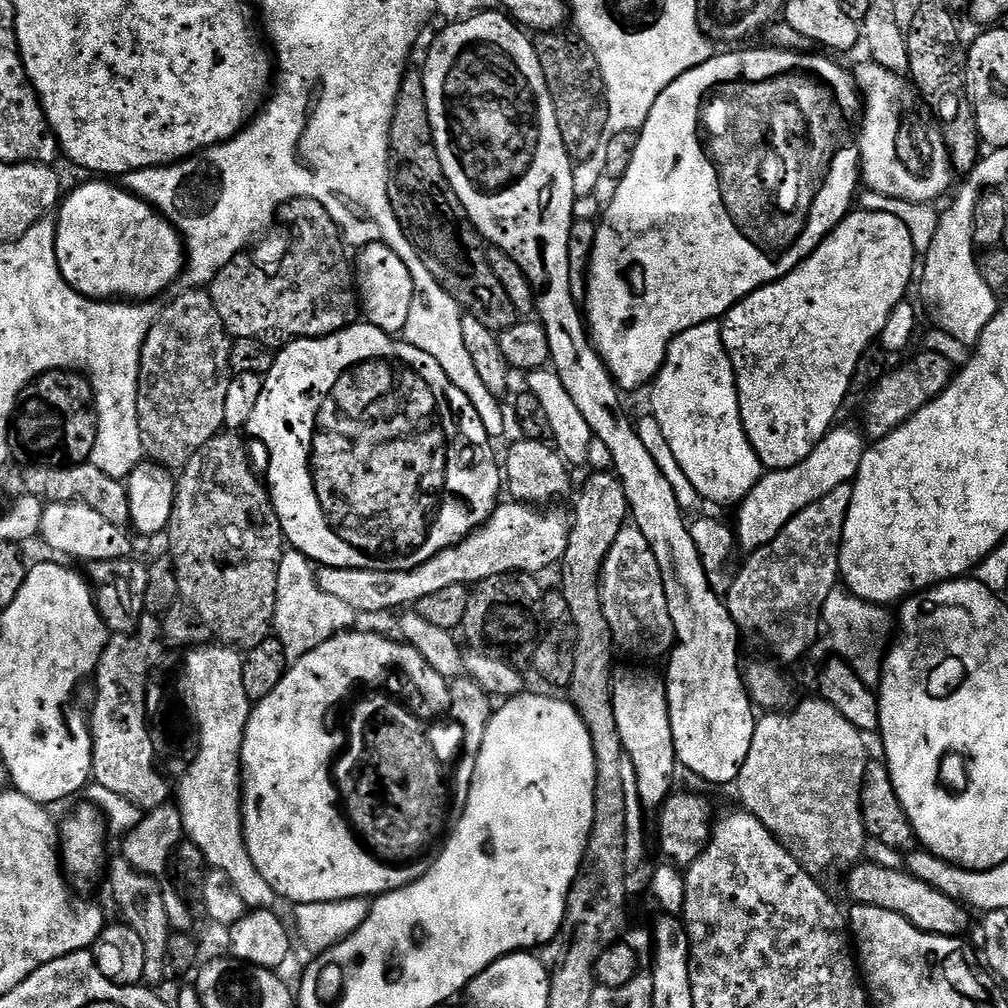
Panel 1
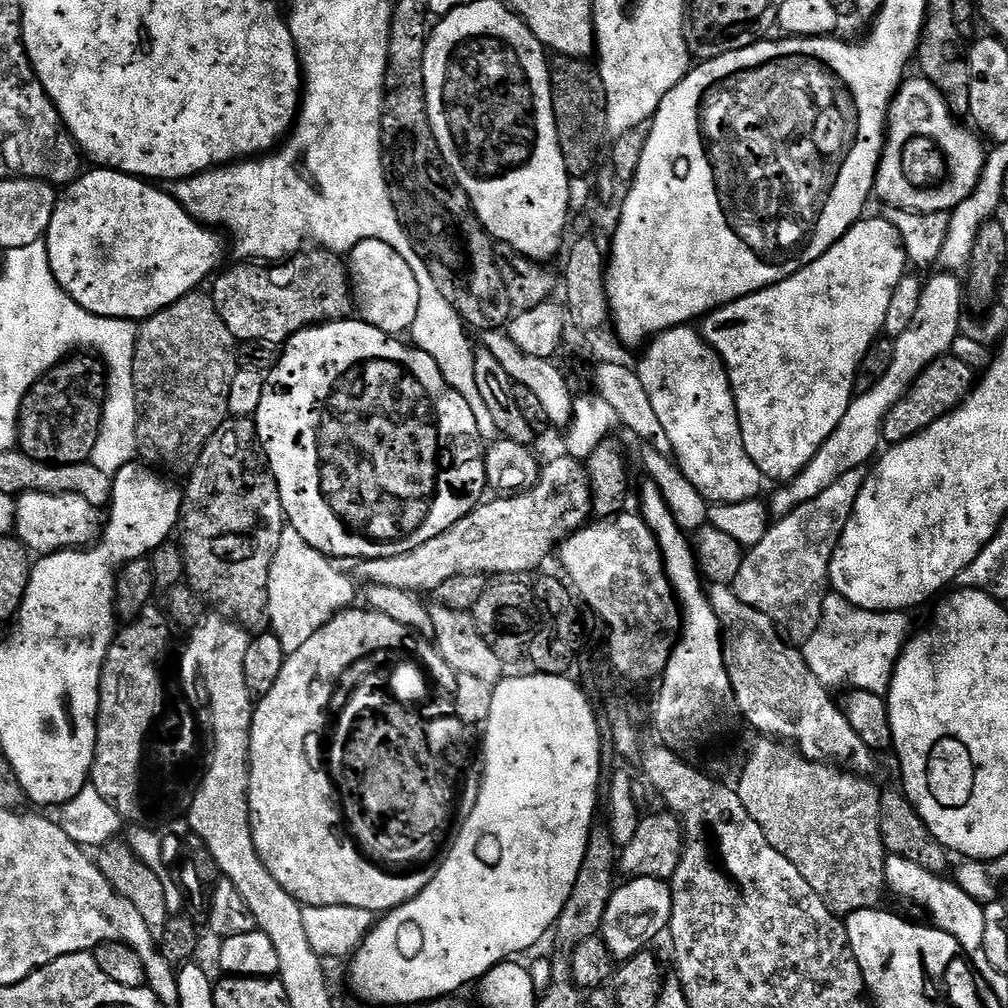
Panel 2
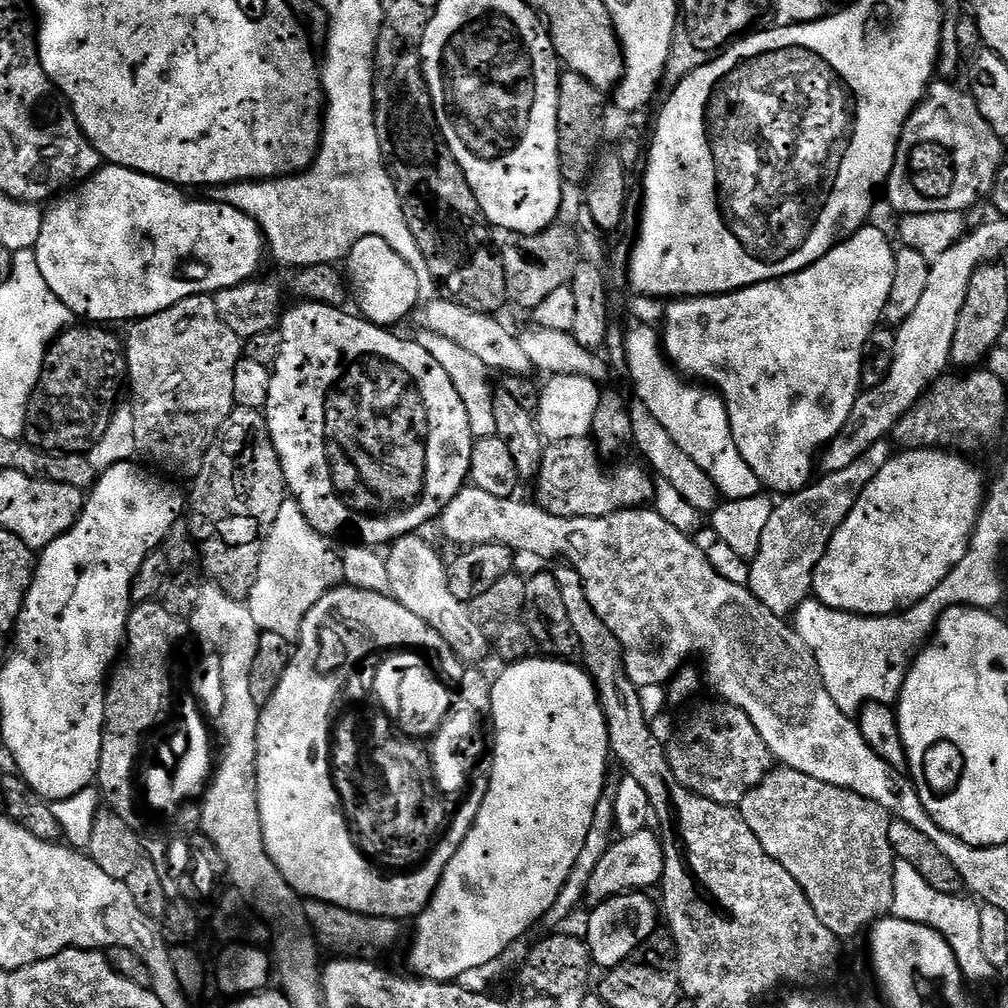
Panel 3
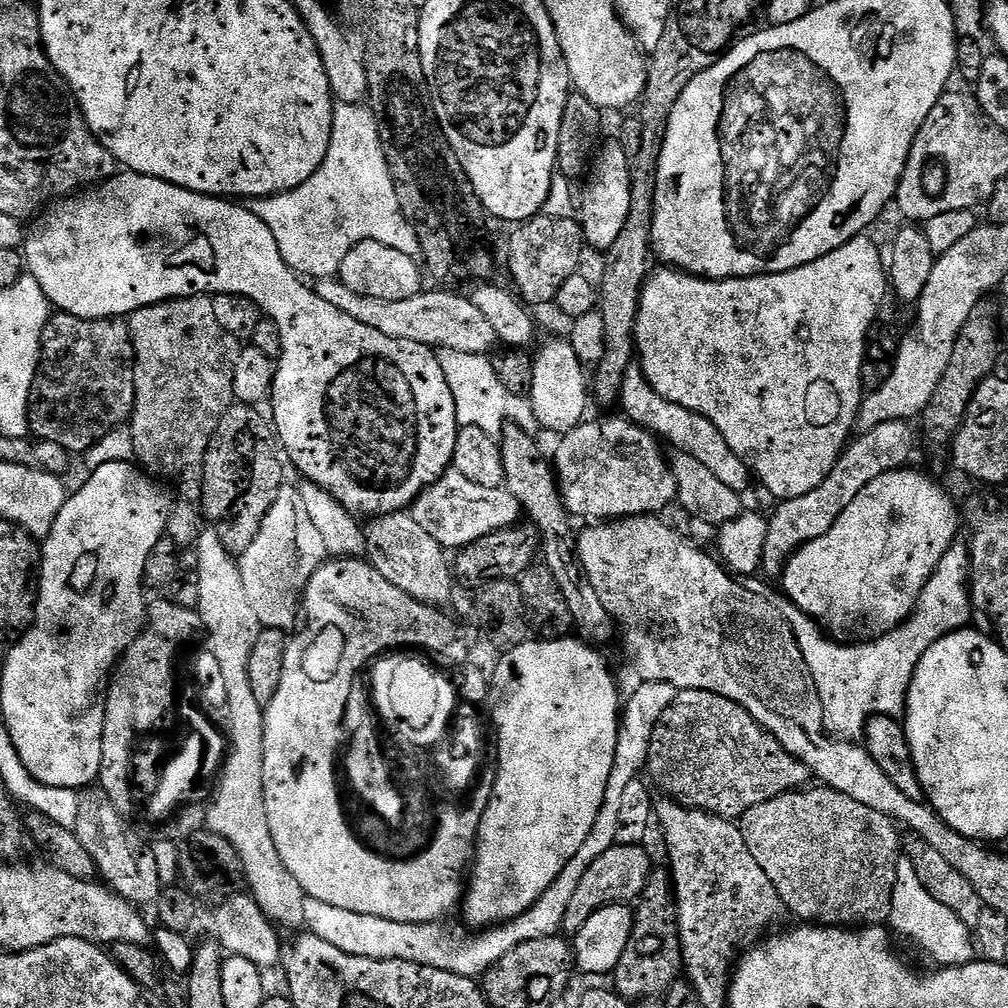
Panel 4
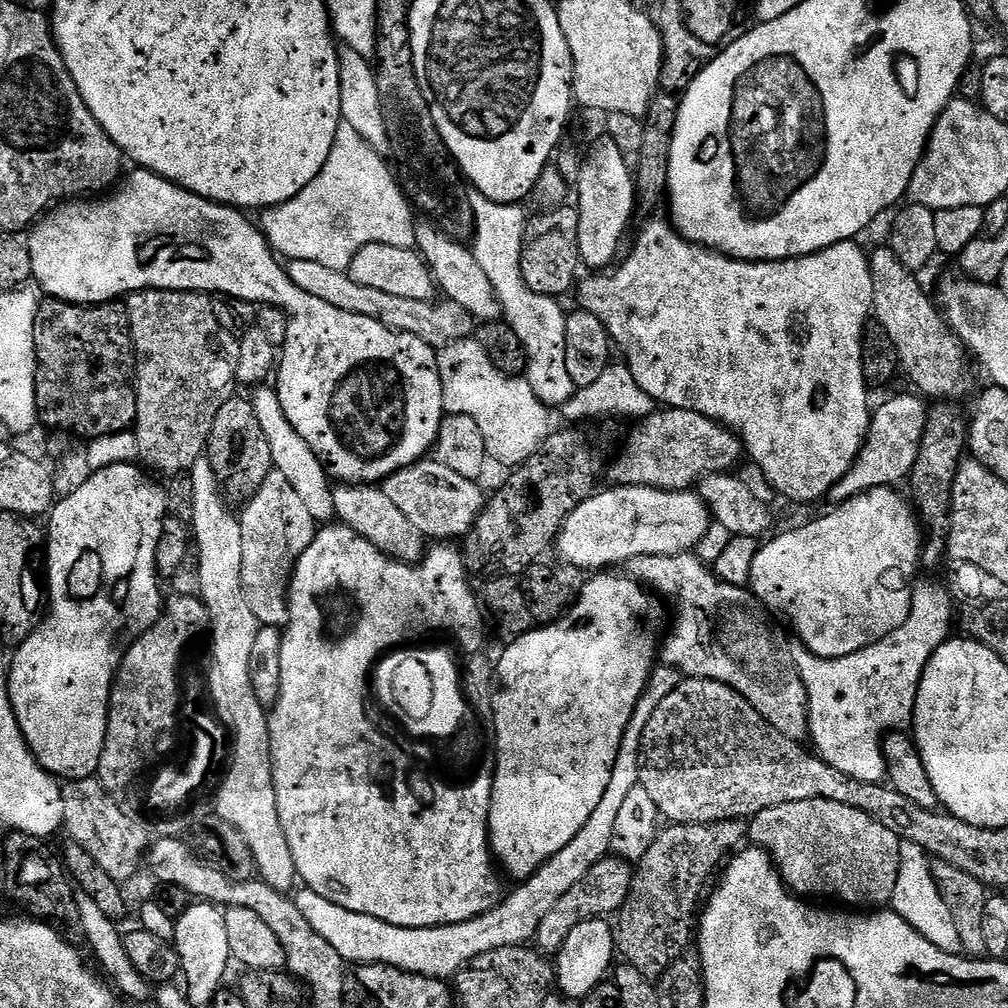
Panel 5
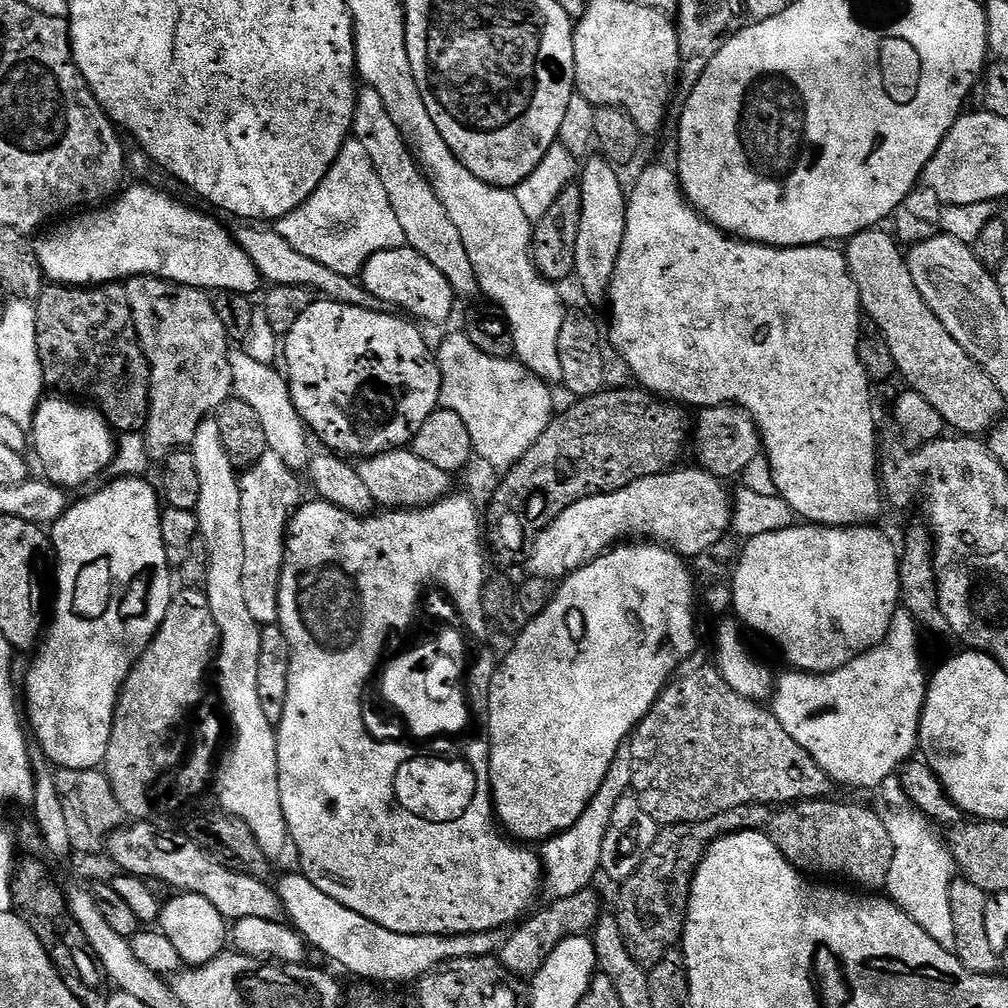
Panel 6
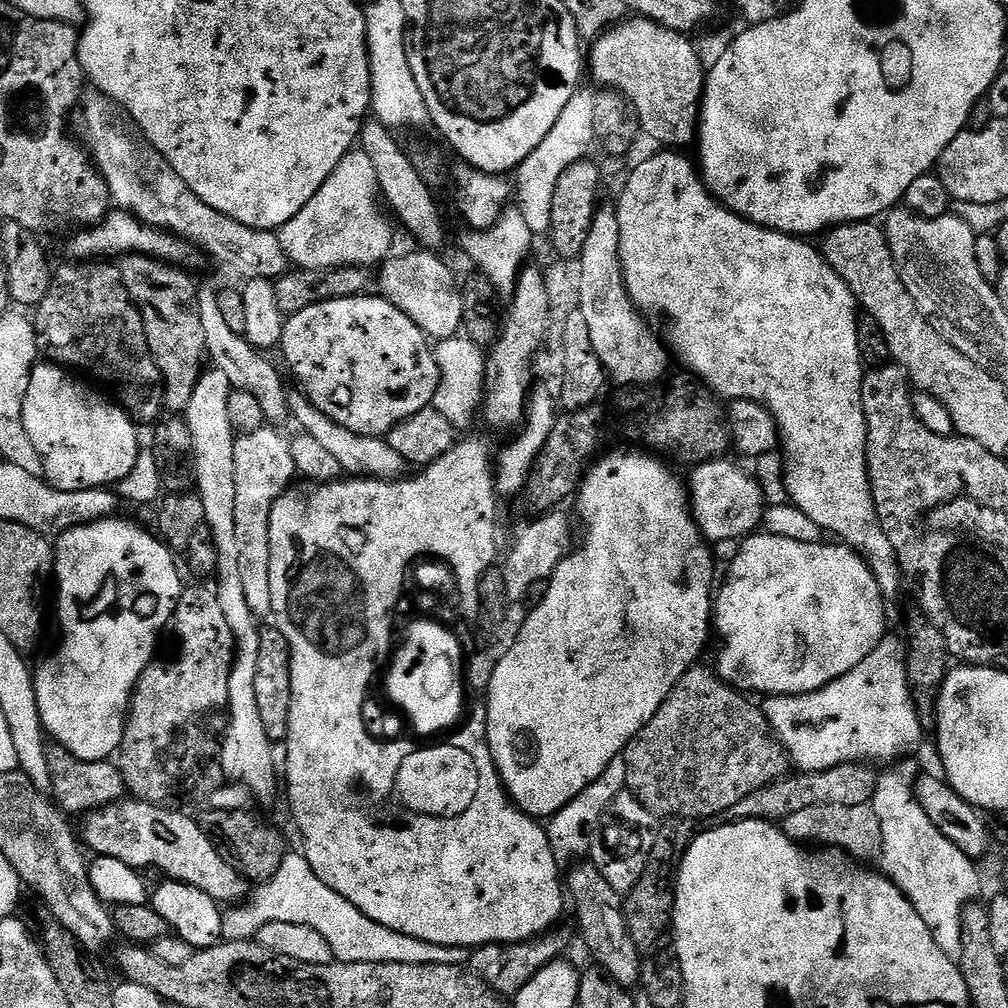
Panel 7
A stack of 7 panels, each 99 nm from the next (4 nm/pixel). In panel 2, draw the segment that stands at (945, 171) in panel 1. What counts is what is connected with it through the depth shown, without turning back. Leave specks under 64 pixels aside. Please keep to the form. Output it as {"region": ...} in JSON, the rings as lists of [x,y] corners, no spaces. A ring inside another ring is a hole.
{"region":[[[923,78],[905,79],[888,107],[884,153],[880,156],[880,165],[876,171],[875,199],[880,199],[881,205],[901,208],[907,212],[950,213],[973,195],[979,179],[982,178],[986,148],[980,145],[981,137],[971,127],[963,128],[959,123],[963,124],[954,115],[943,94],[930,81]],[[915,136],[925,136],[933,140],[943,159],[948,159],[948,177],[937,188],[919,188],[908,177],[911,175],[905,169],[902,150],[906,150],[906,142],[910,142]]]}

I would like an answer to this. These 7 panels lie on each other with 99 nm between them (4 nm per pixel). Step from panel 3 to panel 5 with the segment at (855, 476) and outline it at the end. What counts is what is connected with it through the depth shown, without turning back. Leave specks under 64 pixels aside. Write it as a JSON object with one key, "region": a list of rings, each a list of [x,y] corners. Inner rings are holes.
{"region":[[[919,395],[896,396],[893,400],[888,400],[880,409],[871,413],[868,422],[868,433],[864,439],[862,450],[858,458],[850,466],[850,470],[841,478],[827,495],[827,499],[833,505],[844,504],[850,498],[860,496],[864,492],[869,492],[875,488],[891,488],[900,486],[900,483],[907,481],[914,470],[914,462],[918,462],[918,450],[922,446],[922,438],[926,434],[926,422],[928,421],[929,405],[925,403]]]}

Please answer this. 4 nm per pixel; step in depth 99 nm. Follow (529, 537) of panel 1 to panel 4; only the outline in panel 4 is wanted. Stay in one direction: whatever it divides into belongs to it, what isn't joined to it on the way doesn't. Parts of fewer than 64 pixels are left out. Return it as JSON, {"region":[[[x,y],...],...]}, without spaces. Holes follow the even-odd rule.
{"region":[[[627,418],[621,420],[592,420],[582,422],[578,427],[571,428],[569,432],[563,433],[559,437],[560,445],[556,448],[556,464],[554,463],[554,475],[556,483],[560,490],[560,497],[564,500],[564,506],[568,509],[573,517],[589,516],[589,521],[592,522],[606,522],[611,518],[631,518],[634,516],[650,516],[653,514],[660,514],[663,508],[668,508],[671,504],[677,503],[676,499],[676,483],[674,482],[674,474],[670,467],[669,457],[664,457],[664,452],[661,441],[657,439],[653,433],[649,432],[647,428],[642,428],[638,424],[632,423]]]}

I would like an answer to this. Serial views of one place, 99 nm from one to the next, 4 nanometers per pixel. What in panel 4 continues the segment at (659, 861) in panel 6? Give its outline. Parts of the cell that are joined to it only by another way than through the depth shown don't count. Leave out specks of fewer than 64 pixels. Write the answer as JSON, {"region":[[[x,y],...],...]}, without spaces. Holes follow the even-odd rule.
{"region":[[[653,870],[638,897],[632,918],[632,933],[622,958],[611,973],[615,991],[629,1002],[663,997],[673,982],[681,979],[684,959],[680,953],[680,931],[672,881],[667,871]]]}

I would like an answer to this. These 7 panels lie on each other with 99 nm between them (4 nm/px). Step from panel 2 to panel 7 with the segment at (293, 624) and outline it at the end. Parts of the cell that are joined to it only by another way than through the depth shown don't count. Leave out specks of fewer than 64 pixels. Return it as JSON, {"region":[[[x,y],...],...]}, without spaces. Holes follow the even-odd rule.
{"region":[[[265,426],[237,435],[234,446],[234,538],[238,546],[236,575],[240,578],[242,594],[246,596],[252,615],[257,618],[267,617],[272,611],[268,585],[268,515],[272,503],[288,491],[295,481],[292,479],[298,476],[289,441],[283,440],[272,428],[275,427]]]}

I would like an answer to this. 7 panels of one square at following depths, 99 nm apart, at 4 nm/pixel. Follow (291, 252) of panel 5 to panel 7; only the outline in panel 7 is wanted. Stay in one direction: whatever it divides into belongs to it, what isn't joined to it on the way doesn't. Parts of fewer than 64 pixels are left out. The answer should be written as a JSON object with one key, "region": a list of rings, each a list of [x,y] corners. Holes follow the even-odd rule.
{"region":[[[353,150],[344,155],[330,178],[322,182],[318,194],[314,194],[314,198],[310,198],[310,202],[306,202],[306,206],[302,206],[302,210],[298,210],[294,218],[290,218],[290,222],[278,229],[280,245],[296,268],[363,268],[379,265],[389,259],[393,251],[389,217],[384,217],[380,208],[382,209],[382,200],[374,166],[363,150]]]}

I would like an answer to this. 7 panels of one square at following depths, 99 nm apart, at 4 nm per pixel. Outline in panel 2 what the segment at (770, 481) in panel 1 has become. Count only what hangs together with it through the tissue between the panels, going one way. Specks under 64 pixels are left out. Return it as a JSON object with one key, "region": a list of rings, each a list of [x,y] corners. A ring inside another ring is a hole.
{"region":[[[956,274],[939,275],[924,280],[922,302],[918,302],[914,322],[910,322],[910,326],[906,326],[906,330],[895,337],[892,361],[881,380],[869,393],[853,399],[842,422],[838,422],[834,434],[826,438],[818,454],[814,454],[814,458],[801,470],[799,476],[777,487],[780,489],[773,494],[772,502],[770,501],[770,512],[773,517],[788,516],[798,506],[810,502],[810,498],[818,498],[822,490],[834,486],[834,482],[838,482],[842,474],[850,474],[850,470],[864,468],[867,460],[871,461],[881,451],[884,420],[890,414],[890,410],[909,392],[917,378],[937,358],[951,349],[956,336],[961,335],[960,307],[965,307],[966,304],[966,292],[962,287],[961,277]]]}

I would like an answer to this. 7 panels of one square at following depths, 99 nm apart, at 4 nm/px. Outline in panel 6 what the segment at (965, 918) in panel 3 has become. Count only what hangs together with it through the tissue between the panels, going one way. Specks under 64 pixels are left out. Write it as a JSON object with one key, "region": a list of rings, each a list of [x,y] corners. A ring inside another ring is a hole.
{"region":[[[899,775],[886,778],[878,789],[880,801],[874,804],[880,821],[886,826],[892,843],[892,861],[886,885],[887,895],[938,946],[954,949],[954,914],[950,914],[950,886],[957,879],[958,869],[945,843],[932,833],[933,825],[924,813],[912,807],[906,790],[902,790]],[[932,827],[932,828],[931,828]],[[889,892],[889,893],[888,893]]]}

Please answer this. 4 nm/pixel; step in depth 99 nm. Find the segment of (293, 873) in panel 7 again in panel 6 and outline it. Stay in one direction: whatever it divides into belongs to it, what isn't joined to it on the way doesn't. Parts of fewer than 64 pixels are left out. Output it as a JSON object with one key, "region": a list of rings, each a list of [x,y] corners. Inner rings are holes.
{"region":[[[302,874],[288,876],[278,884],[280,901],[293,928],[324,956],[329,956],[336,964],[341,964],[348,972],[361,976],[364,980],[385,980],[388,984],[398,984],[406,980],[419,981],[420,977],[434,971],[448,960],[467,956],[490,956],[499,953],[506,939],[503,931],[475,932],[465,936],[411,936],[394,934],[362,914],[354,914],[342,902],[334,902],[330,894],[322,894],[314,882]]]}

